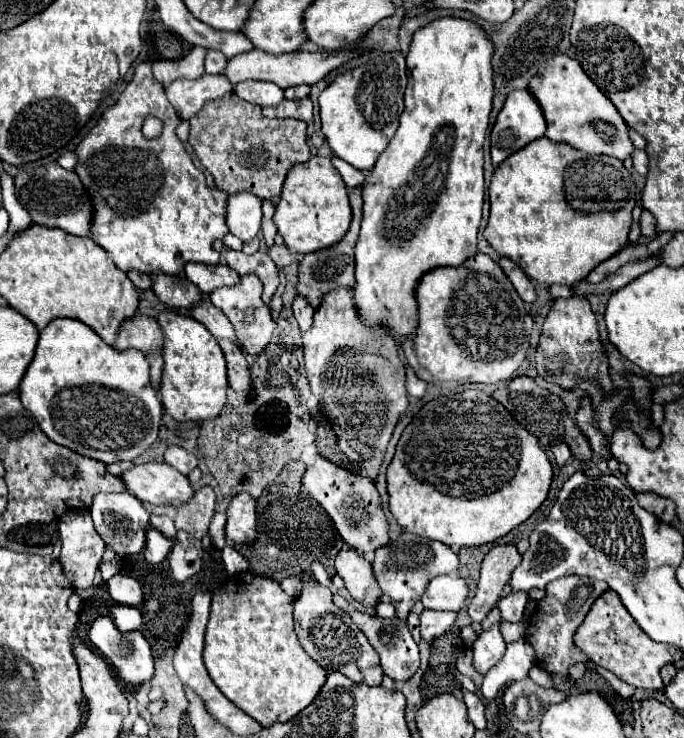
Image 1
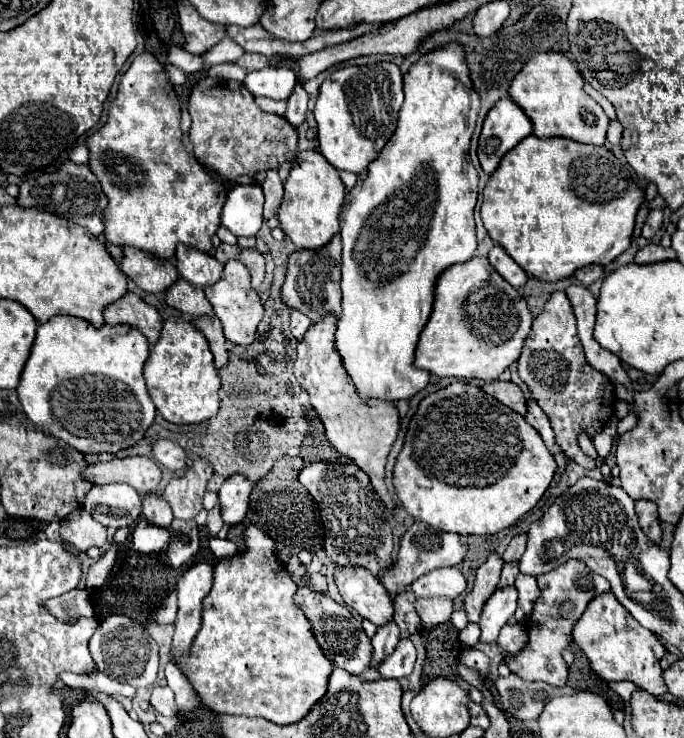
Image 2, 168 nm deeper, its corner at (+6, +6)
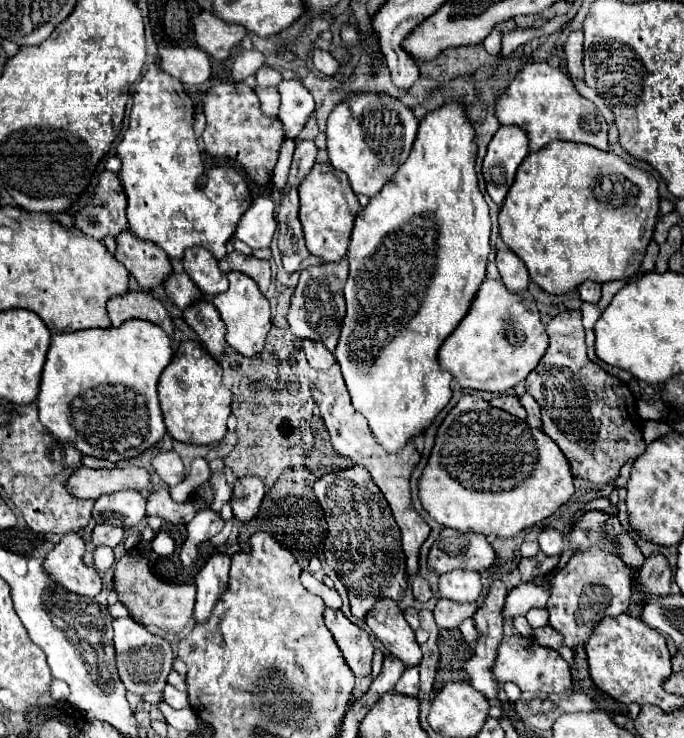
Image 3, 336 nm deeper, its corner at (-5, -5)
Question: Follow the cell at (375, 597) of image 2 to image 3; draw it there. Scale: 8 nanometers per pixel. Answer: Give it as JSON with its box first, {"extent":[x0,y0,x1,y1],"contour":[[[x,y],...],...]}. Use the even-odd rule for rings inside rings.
{"extent":[365,598,421,666],"contour":[[[379,598],[375,606],[367,612],[365,624],[383,642],[387,652],[403,660],[405,666],[415,666],[421,662],[421,650],[409,628],[397,602],[391,598]]]}

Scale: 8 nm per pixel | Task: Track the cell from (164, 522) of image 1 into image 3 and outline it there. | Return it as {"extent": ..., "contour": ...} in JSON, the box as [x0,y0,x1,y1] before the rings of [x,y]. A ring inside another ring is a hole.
{"extent":[147,488,195,524],"contour":[[[159,488],[147,498],[147,516],[159,516],[169,524],[187,524],[195,512],[191,512],[187,504],[175,502],[165,488]]]}

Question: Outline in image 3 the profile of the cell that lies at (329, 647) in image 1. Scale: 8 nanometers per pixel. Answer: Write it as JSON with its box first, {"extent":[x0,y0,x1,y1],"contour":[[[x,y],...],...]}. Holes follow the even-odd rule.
{"extent":[323,608,373,678],"contour":[[[325,608],[323,612],[325,626],[331,630],[347,666],[353,670],[357,678],[371,676],[371,658],[373,658],[373,642],[371,636],[353,624],[341,610]]]}

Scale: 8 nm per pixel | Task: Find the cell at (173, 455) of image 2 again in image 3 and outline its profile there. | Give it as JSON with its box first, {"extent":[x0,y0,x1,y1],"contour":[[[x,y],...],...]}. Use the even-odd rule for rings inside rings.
{"extent":[153,452,185,486],"contour":[[[161,452],[153,458],[153,468],[159,472],[159,476],[169,484],[177,486],[185,478],[185,466],[177,452]]]}

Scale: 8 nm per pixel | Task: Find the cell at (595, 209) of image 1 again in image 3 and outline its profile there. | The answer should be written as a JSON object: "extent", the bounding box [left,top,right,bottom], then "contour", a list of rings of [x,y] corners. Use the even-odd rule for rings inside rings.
{"extent":[499,140,659,294],"contour":[[[555,140],[551,144],[547,144],[545,148],[541,148],[539,152],[531,152],[523,162],[521,166],[517,168],[517,176],[515,176],[515,182],[513,186],[509,188],[509,194],[507,198],[503,200],[503,206],[499,210],[499,234],[503,238],[503,242],[509,246],[509,250],[513,250],[527,266],[529,270],[529,276],[531,280],[543,288],[545,292],[549,294],[565,294],[573,288],[577,288],[581,282],[585,280],[595,280],[599,284],[605,284],[605,282],[613,282],[613,280],[621,280],[621,278],[629,278],[633,276],[641,262],[643,262],[643,256],[645,256],[645,248],[651,240],[651,234],[653,234],[653,226],[657,222],[657,216],[659,216],[659,192],[657,192],[657,180],[641,170],[641,168],[635,168],[635,166],[629,166],[623,158],[619,158],[617,154],[613,152],[603,152],[599,148],[593,148],[593,146],[587,146],[587,144],[577,144],[577,142],[561,142],[561,140]]]}

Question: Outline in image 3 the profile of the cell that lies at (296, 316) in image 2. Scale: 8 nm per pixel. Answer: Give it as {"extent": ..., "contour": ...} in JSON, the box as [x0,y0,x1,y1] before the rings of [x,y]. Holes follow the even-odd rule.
{"extent":[303,340,335,370],"contour":[[[303,340],[303,350],[315,370],[327,370],[335,362],[335,356],[317,340]]]}

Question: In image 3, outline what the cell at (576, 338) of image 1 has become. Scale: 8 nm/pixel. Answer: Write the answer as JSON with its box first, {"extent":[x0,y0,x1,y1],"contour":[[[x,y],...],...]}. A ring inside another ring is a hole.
{"extent":[525,310,645,484],"contour":[[[563,310],[547,324],[549,348],[539,360],[539,368],[527,376],[525,390],[541,406],[543,432],[561,448],[575,476],[595,484],[609,484],[619,476],[619,468],[645,452],[641,418],[627,384],[605,372],[587,356],[585,330],[579,310]]]}

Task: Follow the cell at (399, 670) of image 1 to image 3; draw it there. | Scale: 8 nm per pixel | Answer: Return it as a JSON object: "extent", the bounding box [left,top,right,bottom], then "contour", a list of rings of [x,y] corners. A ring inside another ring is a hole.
{"extent":[395,666,419,696],"contour":[[[419,666],[405,668],[403,676],[395,684],[395,692],[405,694],[405,696],[417,696],[417,692],[419,692]]]}

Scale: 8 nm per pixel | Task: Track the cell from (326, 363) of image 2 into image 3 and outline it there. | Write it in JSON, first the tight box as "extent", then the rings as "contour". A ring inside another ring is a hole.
{"extent":[311,364,431,602],"contour":[[[333,364],[327,372],[317,372],[317,378],[315,382],[311,384],[311,392],[313,392],[313,398],[317,402],[317,406],[321,408],[321,418],[331,434],[331,444],[333,448],[345,456],[345,458],[351,458],[355,464],[361,464],[369,470],[373,482],[379,486],[379,490],[383,492],[383,496],[387,498],[391,510],[393,510],[393,516],[401,528],[401,538],[403,538],[403,552],[405,552],[405,558],[407,558],[407,574],[409,574],[409,580],[411,580],[411,588],[413,588],[413,596],[419,600],[419,602],[427,602],[429,596],[431,596],[431,588],[425,580],[419,580],[417,574],[417,560],[419,560],[419,548],[421,544],[425,542],[425,538],[429,536],[429,526],[421,520],[421,516],[411,508],[411,488],[409,488],[409,476],[411,476],[411,470],[413,466],[419,462],[419,452],[415,448],[413,442],[407,442],[403,448],[399,448],[399,452],[387,452],[377,440],[375,436],[371,434],[365,418],[355,412],[353,404],[351,404],[351,396],[349,396],[349,390],[345,386],[345,380],[341,376],[341,370],[339,370],[339,364]]]}

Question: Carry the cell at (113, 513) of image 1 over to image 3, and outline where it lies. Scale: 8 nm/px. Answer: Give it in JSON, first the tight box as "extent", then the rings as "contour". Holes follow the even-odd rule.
{"extent":[93,490,147,530],"contour":[[[135,490],[105,494],[95,500],[93,518],[97,524],[111,524],[123,530],[135,530],[147,516],[147,498]]]}

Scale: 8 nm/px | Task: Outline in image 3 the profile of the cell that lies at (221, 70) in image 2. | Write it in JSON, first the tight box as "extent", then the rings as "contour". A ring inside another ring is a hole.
{"extent":[255,66,283,88],"contour":[[[269,66],[259,68],[255,74],[255,86],[259,86],[259,88],[275,86],[275,84],[279,84],[279,80],[283,80],[283,76],[275,68],[269,68]]]}

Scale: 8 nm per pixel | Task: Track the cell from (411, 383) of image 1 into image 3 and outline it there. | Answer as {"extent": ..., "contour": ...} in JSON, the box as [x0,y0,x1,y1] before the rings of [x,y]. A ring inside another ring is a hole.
{"extent":[335,100,491,452],"contour":[[[447,100],[441,108],[425,114],[425,118],[419,122],[417,138],[413,142],[409,158],[403,162],[403,166],[395,172],[393,180],[383,186],[383,190],[371,198],[371,202],[357,212],[351,244],[349,244],[349,278],[345,284],[345,300],[347,300],[347,314],[343,320],[339,344],[335,350],[335,360],[341,366],[347,390],[351,394],[351,402],[357,412],[361,412],[367,418],[367,424],[379,444],[387,448],[387,452],[395,452],[401,448],[407,440],[411,440],[415,434],[423,432],[433,418],[447,406],[451,400],[451,374],[441,370],[437,364],[437,350],[443,344],[443,340],[455,330],[455,326],[461,322],[461,318],[467,314],[469,304],[479,288],[479,284],[485,280],[485,266],[487,266],[487,254],[489,254],[489,238],[491,238],[491,222],[489,222],[489,206],[479,190],[477,172],[475,172],[475,156],[477,156],[477,142],[475,142],[475,128],[471,120],[465,114],[465,108],[459,100]]]}

